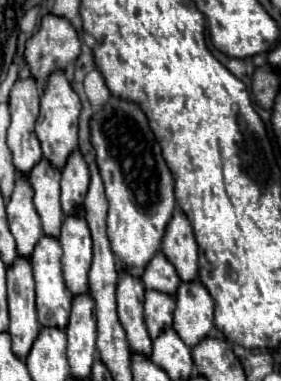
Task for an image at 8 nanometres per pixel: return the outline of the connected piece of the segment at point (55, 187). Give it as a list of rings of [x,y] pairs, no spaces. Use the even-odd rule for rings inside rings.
[[[41,159],[29,173],[29,185],[33,187],[33,203],[41,217],[43,233],[51,237],[59,237],[65,219],[59,203],[59,181],[61,171],[53,169],[45,159]]]

